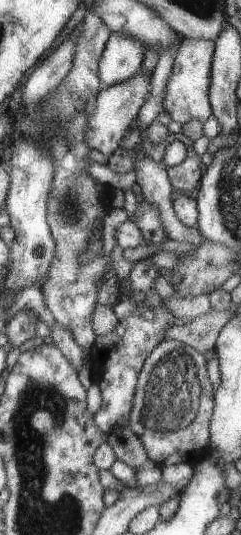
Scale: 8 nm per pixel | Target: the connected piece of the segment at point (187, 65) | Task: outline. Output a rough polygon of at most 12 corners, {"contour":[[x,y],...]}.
{"contour":[[186,38],[165,112],[183,127],[212,115],[216,41]]}

